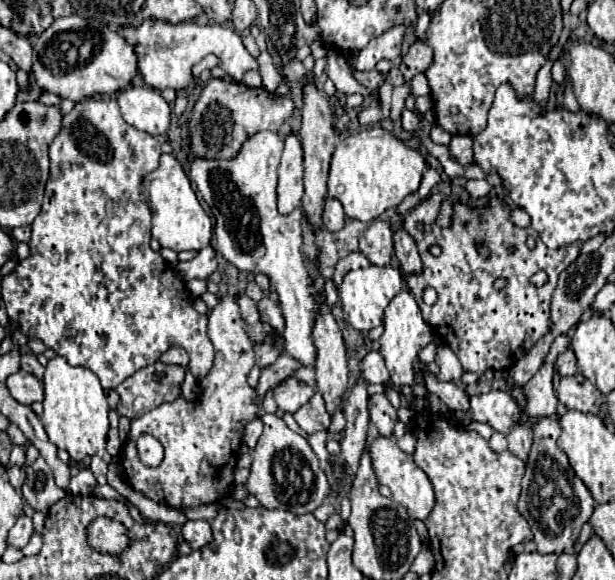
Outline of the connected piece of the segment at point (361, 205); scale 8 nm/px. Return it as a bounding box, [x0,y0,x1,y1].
[327,127,429,223]

